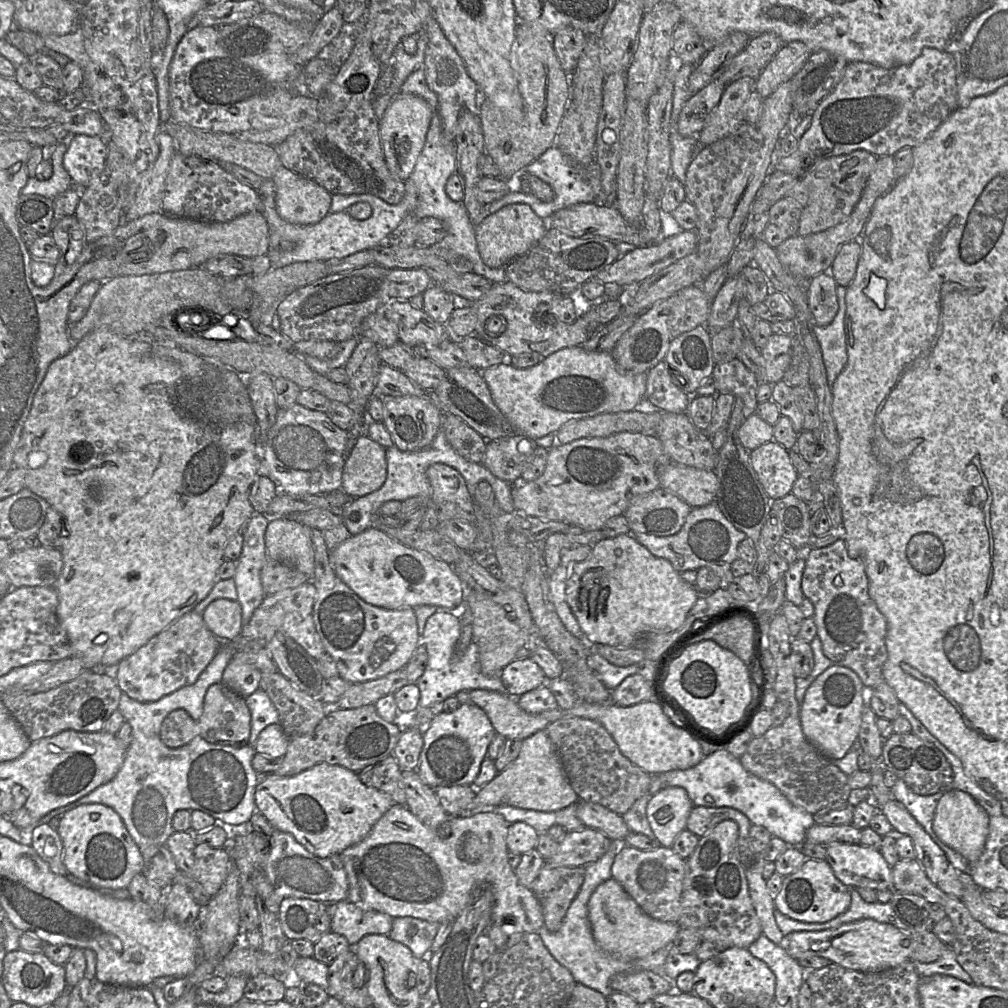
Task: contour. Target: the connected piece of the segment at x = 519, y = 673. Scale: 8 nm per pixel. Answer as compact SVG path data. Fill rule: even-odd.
M531 657L514 659L500 673L507 694L518 698L547 683L542 668Z

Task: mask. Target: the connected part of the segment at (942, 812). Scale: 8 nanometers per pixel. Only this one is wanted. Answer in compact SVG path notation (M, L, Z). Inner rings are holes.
M951 789L939 799L932 827L938 838L947 846L962 855L969 863L981 856L989 833L989 814L968 793Z

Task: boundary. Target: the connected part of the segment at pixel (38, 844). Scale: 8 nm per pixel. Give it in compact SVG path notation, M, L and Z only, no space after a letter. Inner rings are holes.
M51 820L31 830L31 846L54 873L67 876L68 871L63 862L63 842L58 830L51 826Z

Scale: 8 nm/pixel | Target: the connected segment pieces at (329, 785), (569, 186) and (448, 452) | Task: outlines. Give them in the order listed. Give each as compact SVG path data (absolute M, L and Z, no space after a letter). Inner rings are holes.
M319 763L294 776L283 777L275 775L274 773L261 775L261 779L256 786L256 800L257 810L263 813L275 828L292 834L295 839L300 844L302 844L310 853L320 858L326 858L335 854L340 854L346 848L359 843L368 835L376 822L395 804L389 794L374 787L365 785L361 781L357 772L349 770L343 766L332 765L329 763Z
M556 146L548 149L541 156L527 165L524 170L550 186L554 193L553 200L550 202L541 202L532 194L525 194L520 191L510 191L499 200L494 201L489 205L485 205L486 217L496 213L507 205L520 203L528 205L539 218L545 221L558 210L575 204L596 203L599 201L592 185L580 175L580 167L563 155Z
M439 430L433 441L425 448L418 451L402 451L397 446L392 445L386 451L387 454L387 478L381 488L373 493L365 496L356 497L344 506L353 508L353 513L359 514L357 521L351 521L349 518L344 519L344 524L350 531L351 535L356 535L364 532L370 527L374 526L374 518L379 520L383 517L380 513L380 507L383 503L389 500L405 501L414 496L422 496L431 499L432 487L426 475L429 466L435 463L443 463L457 469L465 478L468 487L477 487L481 481L487 481L493 488L496 500L502 511L506 514L513 514L517 512L513 504L513 484L499 479L486 468L483 463L472 462L459 453L457 453L449 444L443 430Z

